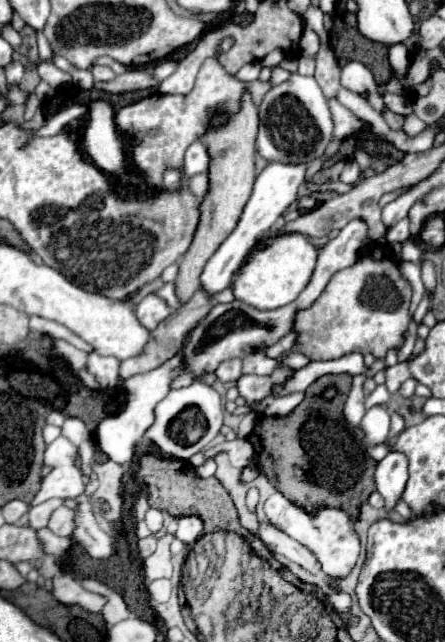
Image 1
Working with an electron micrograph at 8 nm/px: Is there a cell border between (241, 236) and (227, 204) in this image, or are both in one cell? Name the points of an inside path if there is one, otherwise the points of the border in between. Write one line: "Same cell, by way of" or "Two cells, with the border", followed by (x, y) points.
Two cells, with the border (202, 274), (209, 258), (213, 256), (216, 249), (225, 241), (225, 238), (236, 228), (237, 222), (243, 213), (243, 208), (251, 197), (258, 173)

